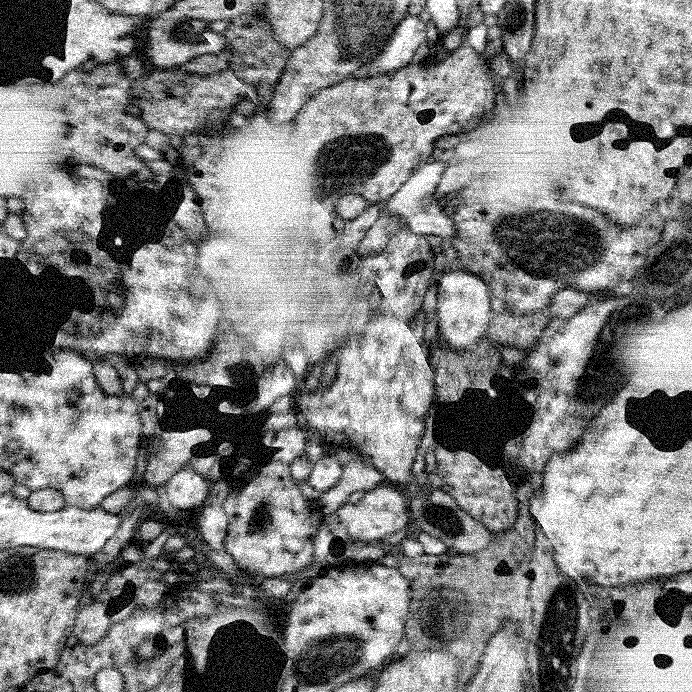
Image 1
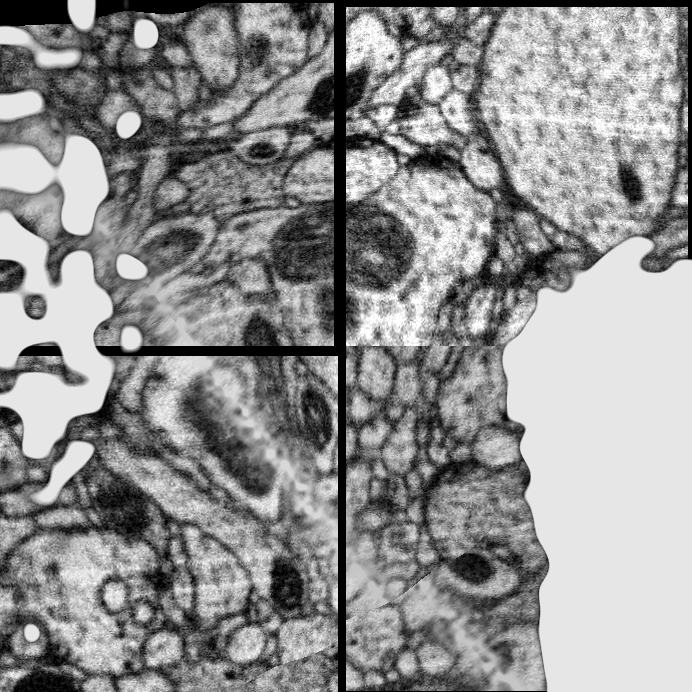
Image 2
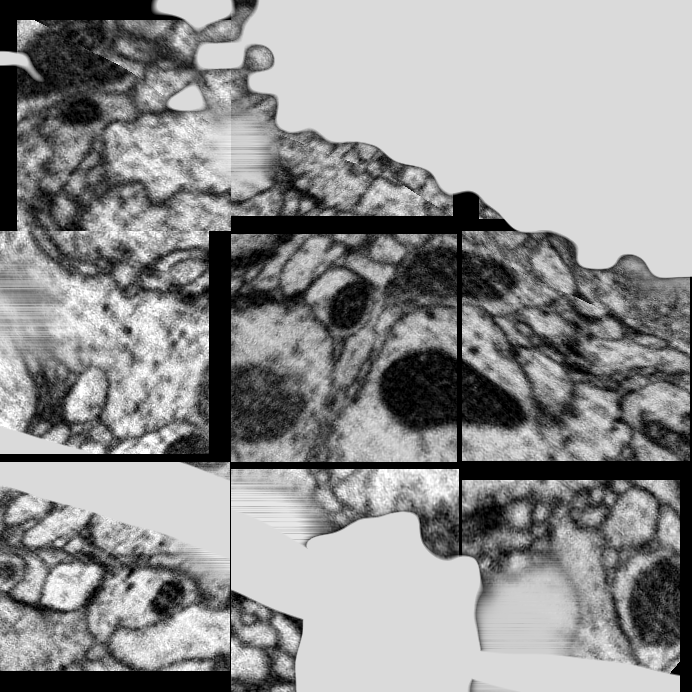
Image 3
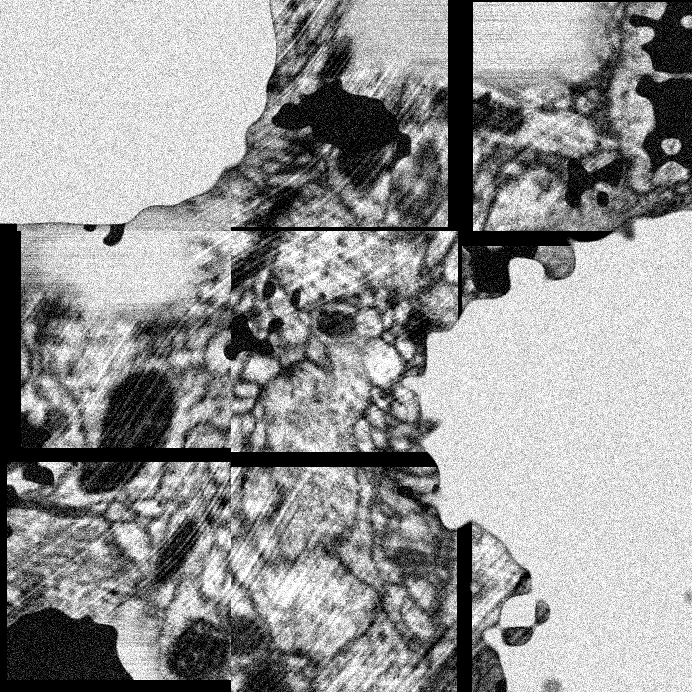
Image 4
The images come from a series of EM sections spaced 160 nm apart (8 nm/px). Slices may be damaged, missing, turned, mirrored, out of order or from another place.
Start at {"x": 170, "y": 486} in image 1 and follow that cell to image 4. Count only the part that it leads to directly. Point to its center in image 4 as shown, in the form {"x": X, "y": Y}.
{"x": 133, "y": 538}

